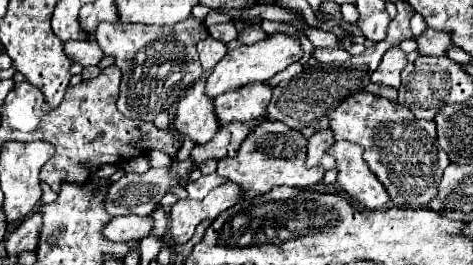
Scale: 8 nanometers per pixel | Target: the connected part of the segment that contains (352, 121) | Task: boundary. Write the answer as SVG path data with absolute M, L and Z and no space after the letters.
M354 93L330 113L330 129L336 141L358 143L364 149L364 161L370 171L384 183L394 205L426 207L438 193L438 179L448 167L446 153L438 147L434 121L416 119L404 105L370 95Z

